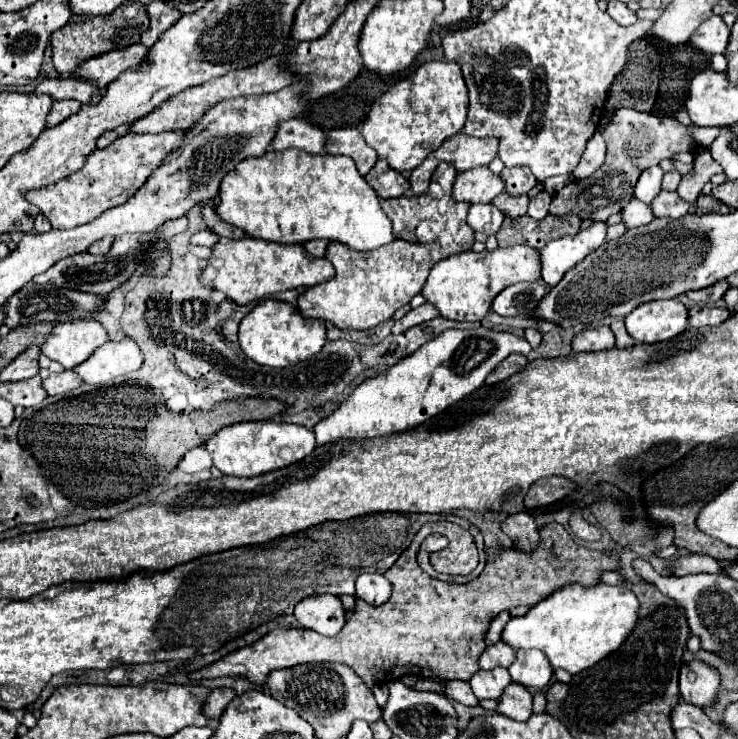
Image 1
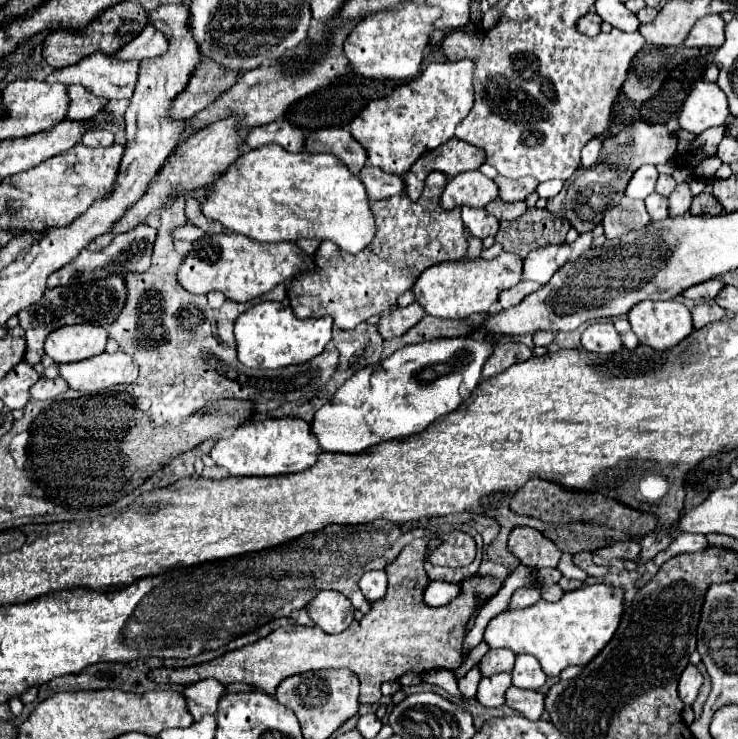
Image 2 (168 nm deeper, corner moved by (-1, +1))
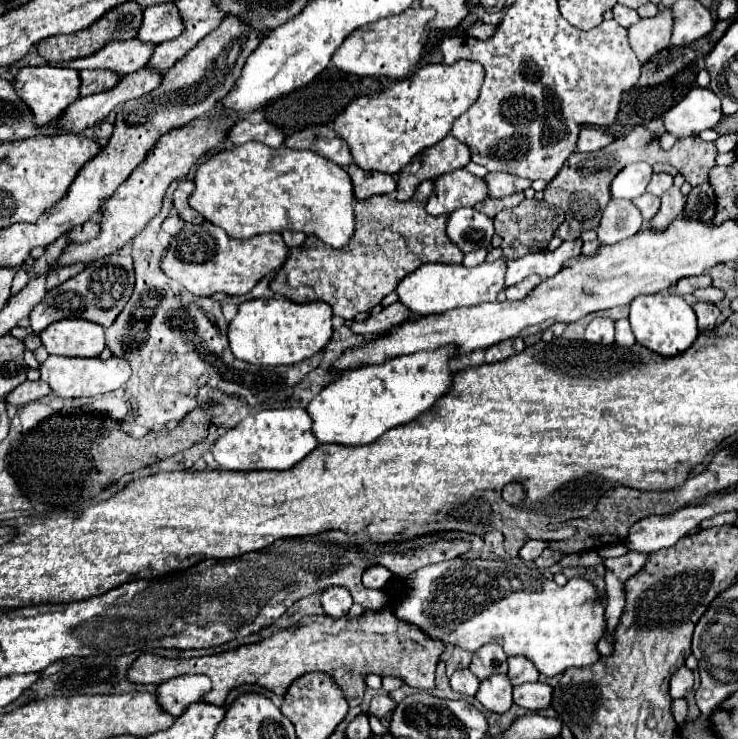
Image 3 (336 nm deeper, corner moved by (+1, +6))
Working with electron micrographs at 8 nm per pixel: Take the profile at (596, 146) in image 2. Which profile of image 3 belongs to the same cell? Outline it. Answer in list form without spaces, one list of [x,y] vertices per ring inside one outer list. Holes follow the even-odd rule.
[[[583,128],[579,134],[579,142],[577,142],[577,150],[579,152],[595,152],[601,150],[603,146],[607,146],[611,142],[611,134],[599,130],[599,128]]]

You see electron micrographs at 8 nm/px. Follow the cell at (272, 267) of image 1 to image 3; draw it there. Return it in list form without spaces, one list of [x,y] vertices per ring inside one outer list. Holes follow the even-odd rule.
[[[205,222],[201,226],[185,224],[161,260],[161,270],[197,296],[211,296],[215,292],[241,296],[251,292],[263,276],[275,272],[287,260],[287,254],[289,248],[279,232],[257,234],[249,240],[237,240],[211,222]]]

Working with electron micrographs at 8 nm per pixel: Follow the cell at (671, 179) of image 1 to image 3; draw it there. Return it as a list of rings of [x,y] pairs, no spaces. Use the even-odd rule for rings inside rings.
[[[653,174],[649,186],[647,186],[647,192],[655,194],[655,196],[661,196],[665,190],[669,190],[673,186],[673,176],[671,174]]]

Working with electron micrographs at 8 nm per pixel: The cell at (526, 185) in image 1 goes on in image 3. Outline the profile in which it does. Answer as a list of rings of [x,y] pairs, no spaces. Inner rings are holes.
[[[505,172],[487,174],[483,180],[489,186],[489,196],[491,198],[505,198],[505,196],[511,196],[515,192],[523,192],[531,186],[531,180],[517,178],[513,174],[505,174]]]

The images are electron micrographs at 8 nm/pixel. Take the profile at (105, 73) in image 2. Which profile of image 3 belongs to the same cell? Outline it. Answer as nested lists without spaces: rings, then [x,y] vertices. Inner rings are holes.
[[[127,40],[127,42],[107,42],[99,52],[91,54],[89,58],[75,58],[61,66],[73,68],[73,70],[113,70],[121,78],[141,70],[145,62],[149,60],[149,54],[153,54],[153,46],[145,42]]]

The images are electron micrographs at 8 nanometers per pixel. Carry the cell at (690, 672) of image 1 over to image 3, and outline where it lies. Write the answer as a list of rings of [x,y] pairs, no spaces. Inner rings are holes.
[[[681,666],[673,676],[671,676],[671,696],[673,698],[685,698],[687,692],[693,688],[693,672],[687,666]]]

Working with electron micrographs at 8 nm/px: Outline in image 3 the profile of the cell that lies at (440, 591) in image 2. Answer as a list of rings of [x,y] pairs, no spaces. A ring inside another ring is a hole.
[[[455,558],[441,564],[423,566],[411,576],[407,576],[407,592],[397,602],[397,618],[421,626],[433,640],[445,644],[457,644],[463,650],[475,652],[483,644],[497,642],[503,646],[507,656],[523,654],[527,656],[541,674],[555,676],[565,672],[571,666],[593,664],[599,654],[595,650],[597,642],[605,636],[605,602],[599,596],[599,590],[593,582],[585,578],[573,578],[563,588],[553,580],[545,580],[535,568],[529,568],[521,558]]]

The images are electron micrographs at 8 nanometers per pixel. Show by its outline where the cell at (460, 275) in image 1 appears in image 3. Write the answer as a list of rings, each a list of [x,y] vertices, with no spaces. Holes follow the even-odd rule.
[[[499,258],[495,262],[483,262],[473,268],[467,268],[463,264],[425,264],[419,266],[413,274],[409,274],[409,278],[403,278],[395,292],[399,294],[399,302],[403,302],[411,312],[429,316],[459,306],[495,302],[499,292],[505,288],[505,274],[507,274],[505,258]]]

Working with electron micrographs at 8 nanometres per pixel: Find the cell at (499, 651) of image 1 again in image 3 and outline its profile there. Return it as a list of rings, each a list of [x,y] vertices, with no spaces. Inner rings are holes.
[[[485,644],[481,646],[471,660],[469,670],[479,678],[485,680],[495,672],[507,672],[507,656],[499,644]]]

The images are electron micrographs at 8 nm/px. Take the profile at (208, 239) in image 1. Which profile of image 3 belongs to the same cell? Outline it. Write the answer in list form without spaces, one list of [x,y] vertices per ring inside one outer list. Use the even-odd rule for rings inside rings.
[[[175,212],[163,222],[163,230],[169,232],[169,234],[173,234],[173,236],[175,236],[177,232],[181,232],[183,226],[185,226],[185,222],[183,222],[183,220],[179,218],[179,214],[175,214]]]

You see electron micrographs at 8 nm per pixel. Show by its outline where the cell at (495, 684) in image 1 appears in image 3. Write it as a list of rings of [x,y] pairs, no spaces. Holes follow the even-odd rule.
[[[493,674],[493,676],[485,678],[479,684],[479,690],[477,690],[475,698],[491,712],[497,712],[497,714],[507,712],[513,704],[511,682],[509,682],[507,674]]]

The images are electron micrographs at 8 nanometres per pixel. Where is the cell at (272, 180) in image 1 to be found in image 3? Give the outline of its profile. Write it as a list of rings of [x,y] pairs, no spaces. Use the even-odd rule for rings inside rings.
[[[261,142],[221,150],[199,166],[195,186],[189,198],[191,208],[223,228],[231,238],[293,230],[315,234],[321,242],[341,248],[355,232],[357,198],[349,174],[309,150],[297,152],[287,146],[273,150]]]

